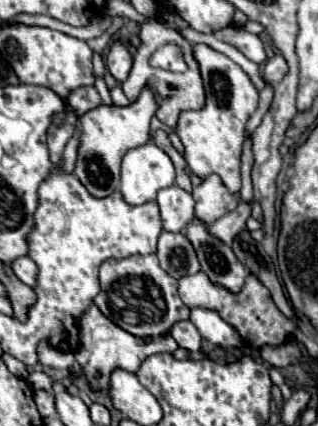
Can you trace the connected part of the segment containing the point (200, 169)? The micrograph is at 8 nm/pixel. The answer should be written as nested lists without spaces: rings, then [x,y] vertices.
[[[193,45],[193,55],[199,63],[207,103],[199,111],[183,111],[177,123],[177,135],[185,145],[185,161],[197,177],[217,173],[231,193],[241,189],[241,151],[245,141],[245,123],[255,113],[259,103],[259,91],[249,75],[233,63],[227,55],[211,49],[209,45]]]

